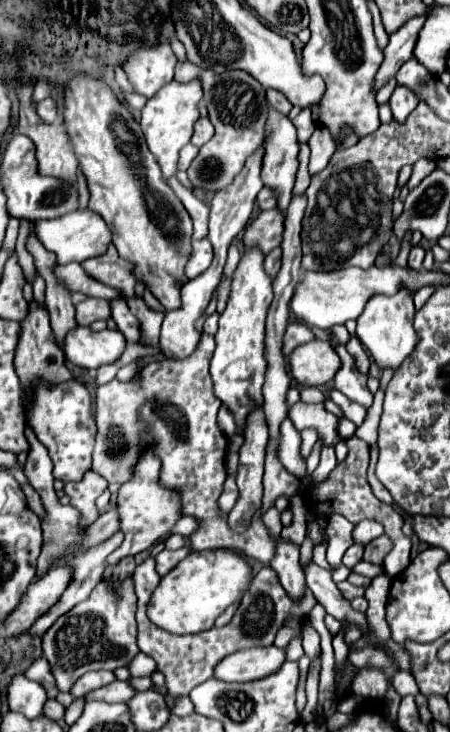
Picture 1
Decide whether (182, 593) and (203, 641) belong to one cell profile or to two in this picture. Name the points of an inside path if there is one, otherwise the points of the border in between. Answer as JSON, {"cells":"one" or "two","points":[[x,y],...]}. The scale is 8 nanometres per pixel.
{"cells":"two","points":[[161,577],[158,587],[147,601],[148,618],[158,628],[172,634],[188,635],[205,632],[215,627]]}

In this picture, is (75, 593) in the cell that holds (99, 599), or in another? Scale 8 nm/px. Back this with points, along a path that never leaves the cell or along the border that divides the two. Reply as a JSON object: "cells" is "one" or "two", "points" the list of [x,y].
{"cells":"two","points":[[41,637],[60,616],[75,608],[76,604],[86,601],[90,597],[92,590],[101,581]]}

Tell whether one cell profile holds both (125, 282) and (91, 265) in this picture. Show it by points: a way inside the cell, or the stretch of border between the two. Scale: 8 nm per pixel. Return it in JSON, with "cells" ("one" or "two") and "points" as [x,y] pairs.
{"cells":"one","points":[[127,280]]}

